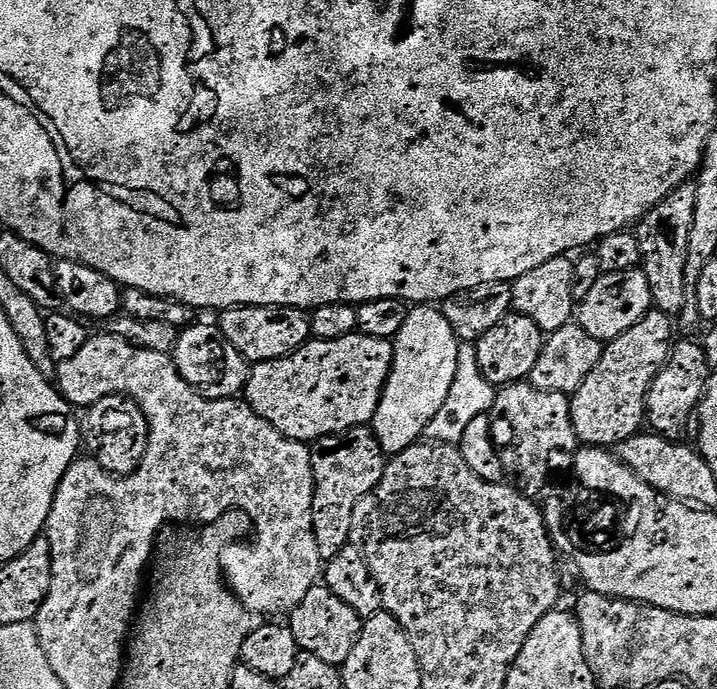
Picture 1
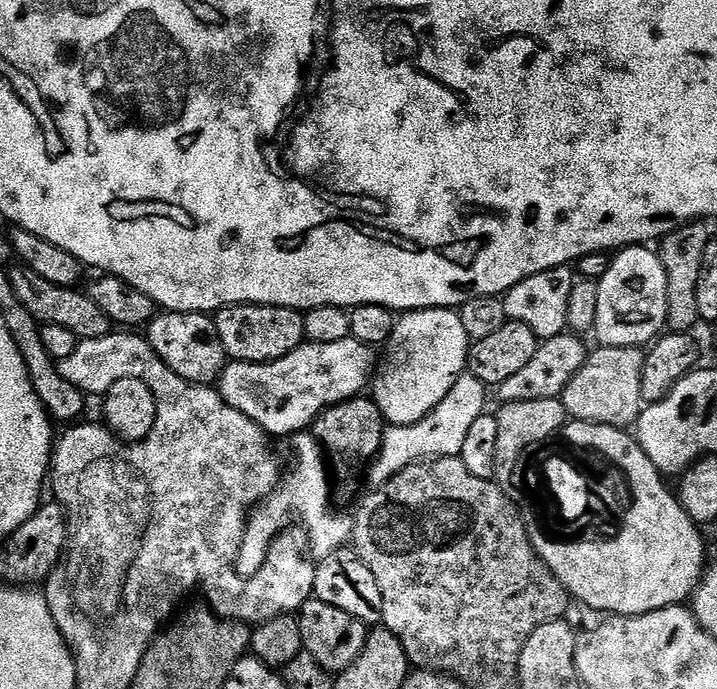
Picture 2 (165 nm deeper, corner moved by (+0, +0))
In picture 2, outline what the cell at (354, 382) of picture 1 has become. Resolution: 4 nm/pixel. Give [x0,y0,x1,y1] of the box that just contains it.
[218,338,378,438]

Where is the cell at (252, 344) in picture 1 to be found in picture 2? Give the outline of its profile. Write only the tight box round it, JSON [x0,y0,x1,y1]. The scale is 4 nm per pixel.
[214,304,305,364]

